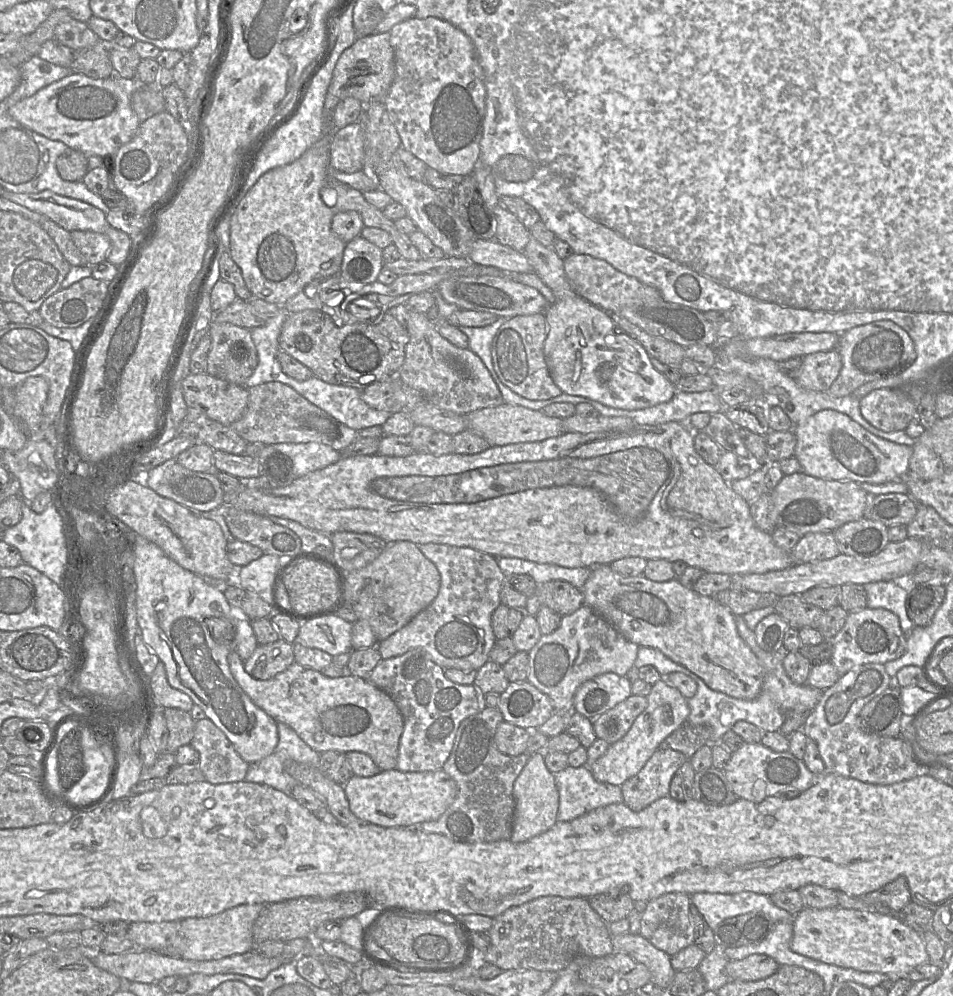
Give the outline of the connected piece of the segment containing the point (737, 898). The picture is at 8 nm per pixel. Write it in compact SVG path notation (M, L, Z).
M699 892L690 895L705 921L714 930L723 920L749 912L763 912L773 922L792 921L794 916L776 906L770 896L754 892L736 894Z

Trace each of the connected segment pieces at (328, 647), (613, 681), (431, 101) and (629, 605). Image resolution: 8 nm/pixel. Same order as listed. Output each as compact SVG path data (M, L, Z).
M337 615L302 622L294 643L323 650L331 656L348 653L352 648L353 624Z
M607 672L583 682L573 699L573 711L595 718L631 695L631 682L626 676Z
M412 18L395 25L389 32L390 42L394 50L395 76L394 80L383 97L383 105L392 120L400 137L401 146L423 161L428 167L443 174L468 176L473 173L479 164L480 142L483 136L483 124L486 113L486 88L484 83L484 72L479 63L475 48L468 36L452 24L435 18L423 19Z
M598 565L582 587L584 604L607 620L626 639L660 650L672 661L698 675L717 692L755 699L762 688L764 668L738 633L736 616L728 606L686 588L678 578L656 582L643 575L624 577L610 565Z

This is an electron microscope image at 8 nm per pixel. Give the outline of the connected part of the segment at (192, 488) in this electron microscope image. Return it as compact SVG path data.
M170 459L146 473L146 486L160 496L174 500L191 510L207 512L216 510L223 503L225 492L216 477L215 470L196 472L183 467L176 459Z

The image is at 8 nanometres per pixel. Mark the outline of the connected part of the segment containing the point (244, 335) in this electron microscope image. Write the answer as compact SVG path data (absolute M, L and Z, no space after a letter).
M213 320L208 334L212 343L207 355L206 372L214 377L245 386L246 380L253 374L258 364L257 350L251 331L231 323Z

